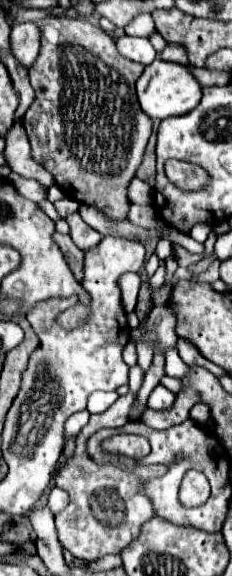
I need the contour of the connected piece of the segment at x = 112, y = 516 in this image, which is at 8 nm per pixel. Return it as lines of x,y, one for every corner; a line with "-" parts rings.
135,364
129,370
129,394
121,396
109,410
101,414
91,414
87,426
77,434
77,444
71,460
63,460
57,466
57,472
53,476
55,486
63,488
69,492
69,506
61,510
55,516
57,532
59,532
59,542
65,550
69,550
75,558
81,560
97,560
105,554
121,554
133,538
137,538
141,524
145,520
153,518
153,506
149,498
145,498
141,486
143,478
151,476
163,476
167,472
167,466
157,464
157,466
137,466
133,472
125,472
115,466
97,466
95,462
89,462
89,456
85,454
85,442
87,438
101,430
101,428
119,428
123,426
121,422
129,420
129,410
135,402
135,396
143,384
145,372
141,370
139,364

